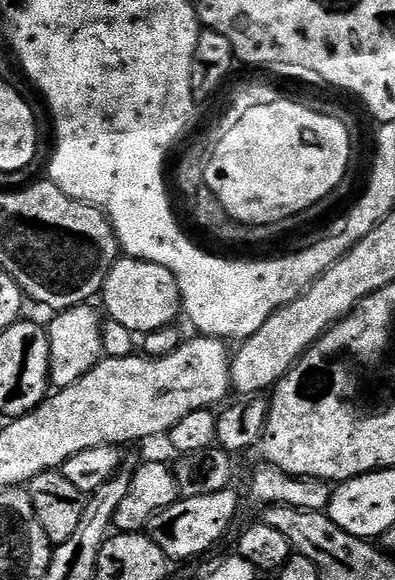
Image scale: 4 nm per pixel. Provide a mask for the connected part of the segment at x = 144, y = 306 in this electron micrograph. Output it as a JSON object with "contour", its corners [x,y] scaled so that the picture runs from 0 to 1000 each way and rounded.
{"contour":[[[314,440],[291,450],[291,457],[276,466],[276,472],[261,488],[256,519],[261,517],[258,536],[286,555],[306,555],[306,562],[324,566],[329,572],[344,576],[370,576],[387,569],[435,564],[446,557],[443,550],[456,550],[463,516],[448,493],[448,479],[418,459],[397,459],[375,448],[342,448],[337,443]]]}

